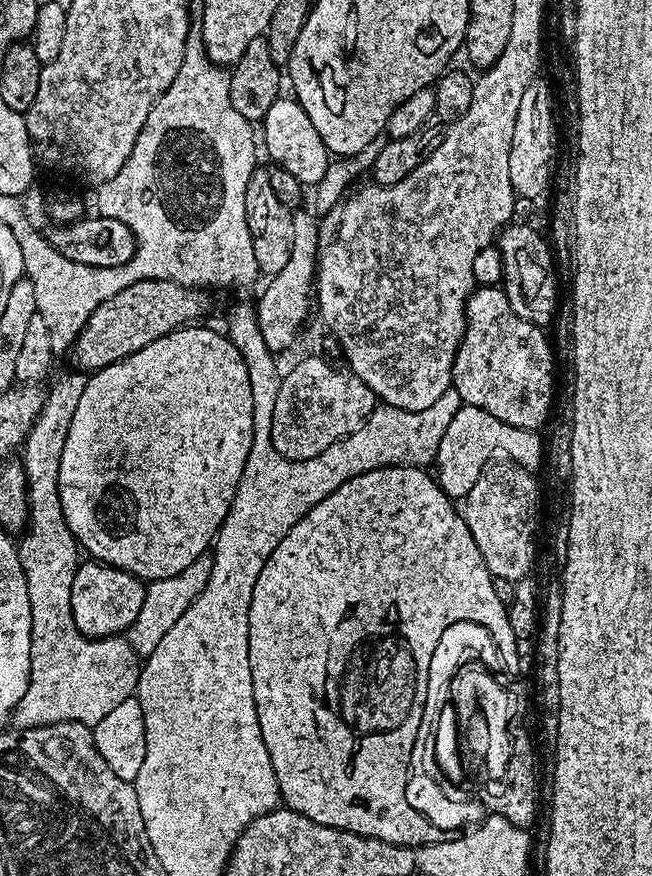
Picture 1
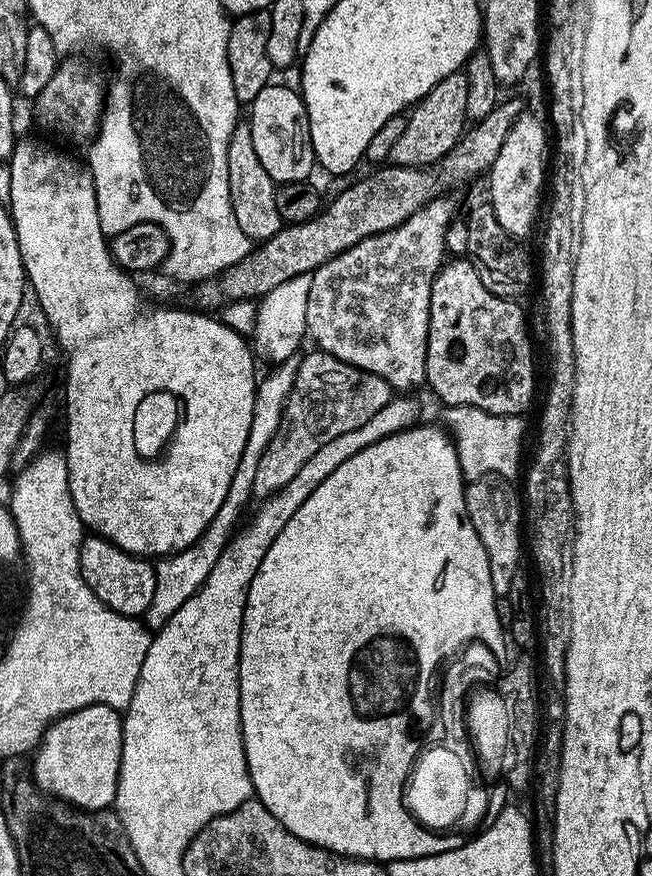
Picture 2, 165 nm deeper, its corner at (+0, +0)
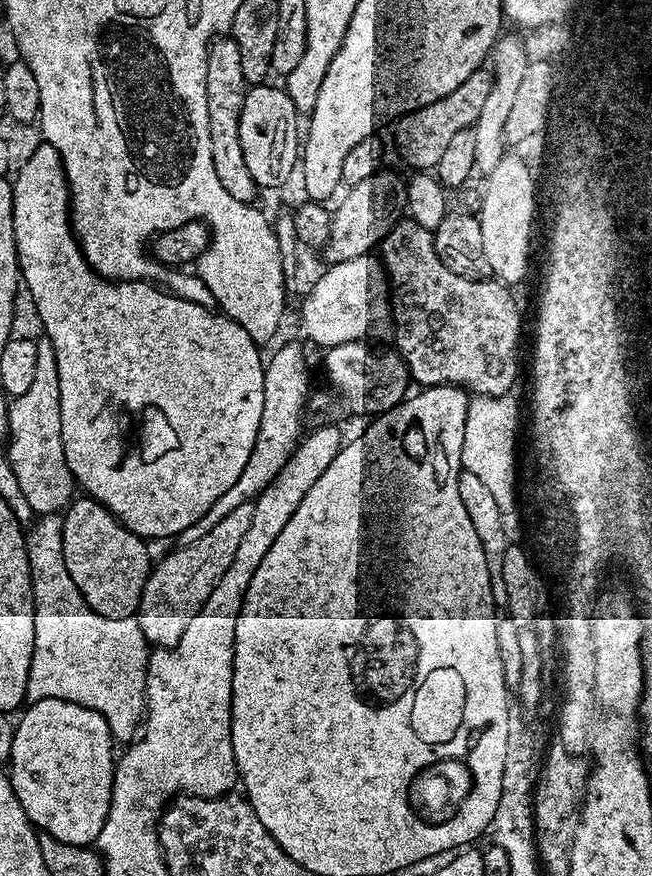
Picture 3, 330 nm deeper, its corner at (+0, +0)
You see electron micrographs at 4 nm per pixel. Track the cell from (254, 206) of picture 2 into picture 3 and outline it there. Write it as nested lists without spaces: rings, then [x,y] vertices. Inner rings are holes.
[[[217,38],[208,49],[206,64],[206,110],[210,110],[210,126],[208,127],[208,152],[214,158],[214,171],[218,174],[218,182],[230,193],[230,198],[238,198],[238,202],[251,205],[258,193],[258,185],[246,166],[246,157],[242,154],[242,138],[239,126],[242,122],[242,102],[249,90],[249,83],[242,74],[242,58],[238,54],[238,46],[230,38]]]

